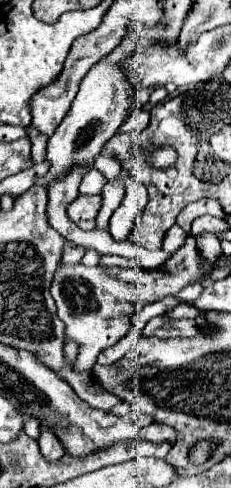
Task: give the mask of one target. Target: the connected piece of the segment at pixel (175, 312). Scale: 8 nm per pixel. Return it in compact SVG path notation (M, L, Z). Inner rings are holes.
M181 303L181 305L175 305L175 307L169 311L169 315L171 315L173 319L179 319L179 317L199 317L199 315L203 315L203 313L199 313L197 309L189 309L189 305Z

